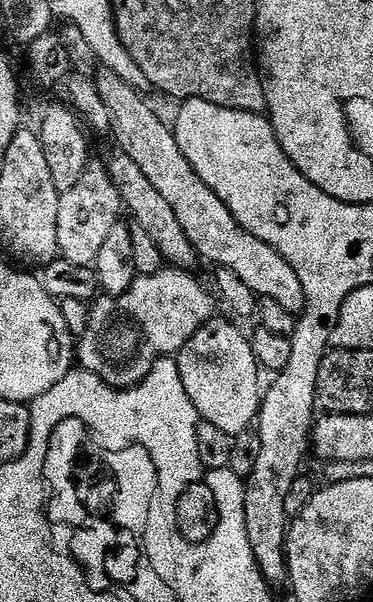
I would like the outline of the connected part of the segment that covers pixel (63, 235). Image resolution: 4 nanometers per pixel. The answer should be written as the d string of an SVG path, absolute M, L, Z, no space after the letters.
M89 164L74 187L60 194L58 203L58 247L60 257L75 265L91 266L106 243L106 235L121 220L122 204L111 176L103 164Z

